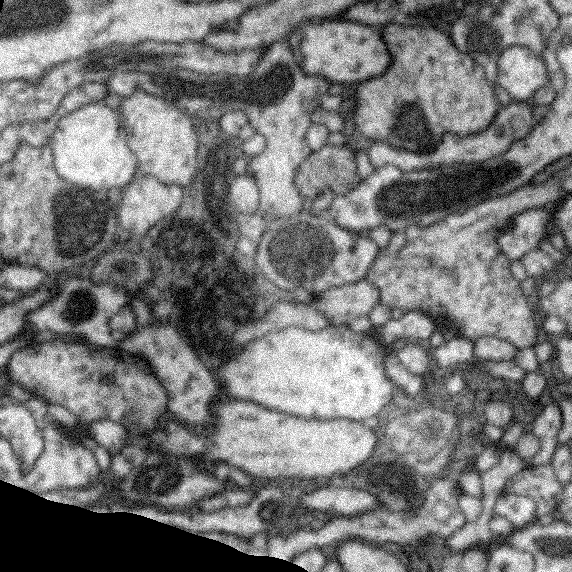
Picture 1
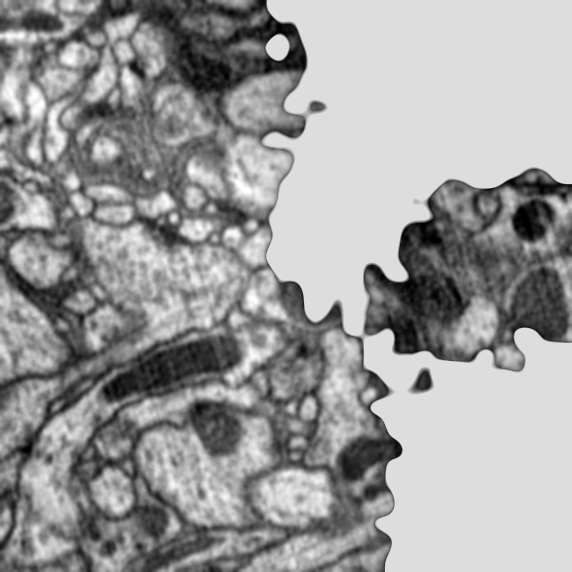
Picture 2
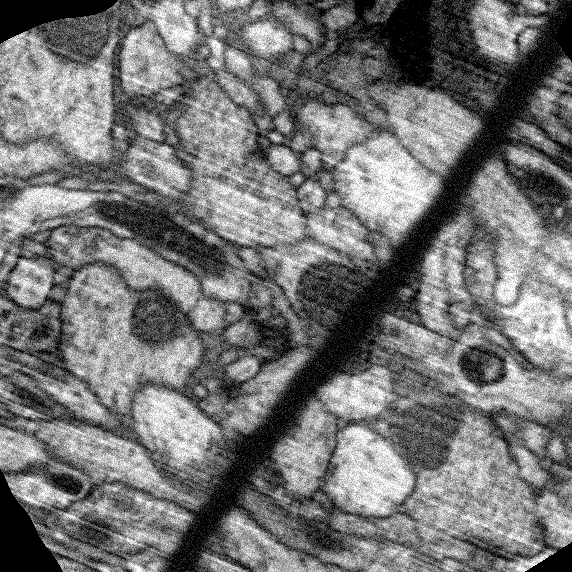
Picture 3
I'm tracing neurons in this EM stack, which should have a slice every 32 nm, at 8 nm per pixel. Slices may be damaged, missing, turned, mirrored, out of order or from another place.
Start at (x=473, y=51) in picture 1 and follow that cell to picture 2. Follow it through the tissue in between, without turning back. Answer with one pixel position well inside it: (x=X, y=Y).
(x=111, y=545)

